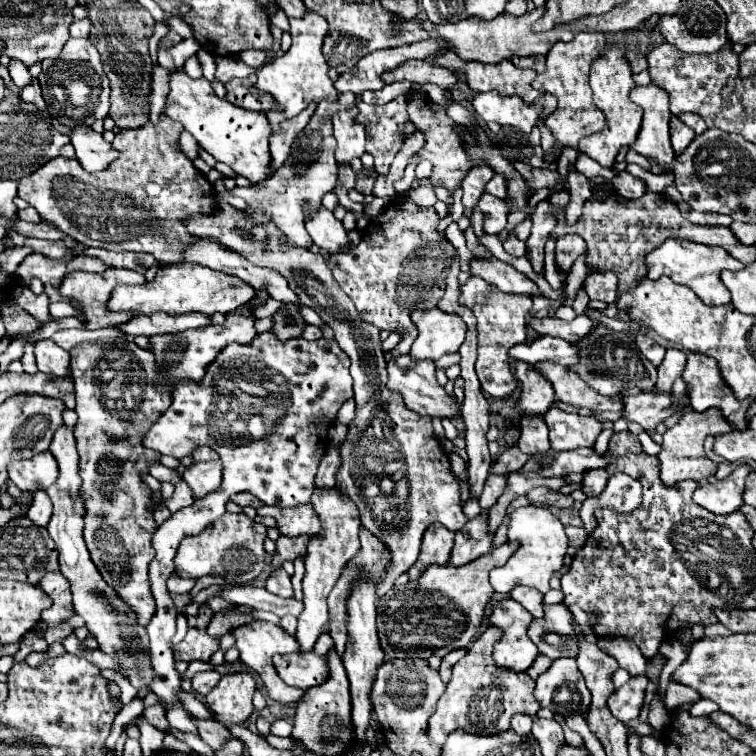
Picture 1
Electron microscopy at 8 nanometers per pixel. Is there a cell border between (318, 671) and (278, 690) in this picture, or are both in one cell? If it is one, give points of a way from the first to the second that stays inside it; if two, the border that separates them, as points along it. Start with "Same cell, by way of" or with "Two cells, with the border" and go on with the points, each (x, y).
Two cells, with the border (299, 653), (275, 655), (273, 657), (273, 665), (278, 676), (288, 686), (305, 691)

